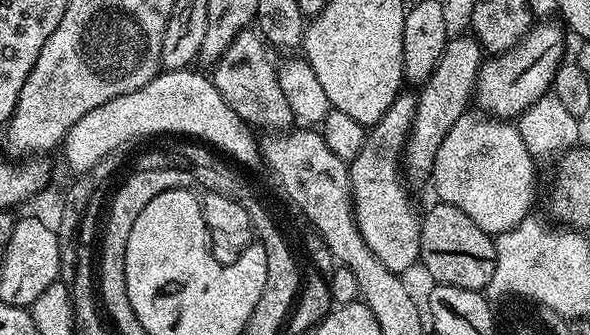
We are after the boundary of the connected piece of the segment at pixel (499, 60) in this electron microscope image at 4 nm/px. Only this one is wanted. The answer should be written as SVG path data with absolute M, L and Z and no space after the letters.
M540 21L531 26L513 48L485 58L480 64L474 94L475 106L483 114L498 119L515 120L543 95L553 90L556 70L566 59L564 35L559 22Z

